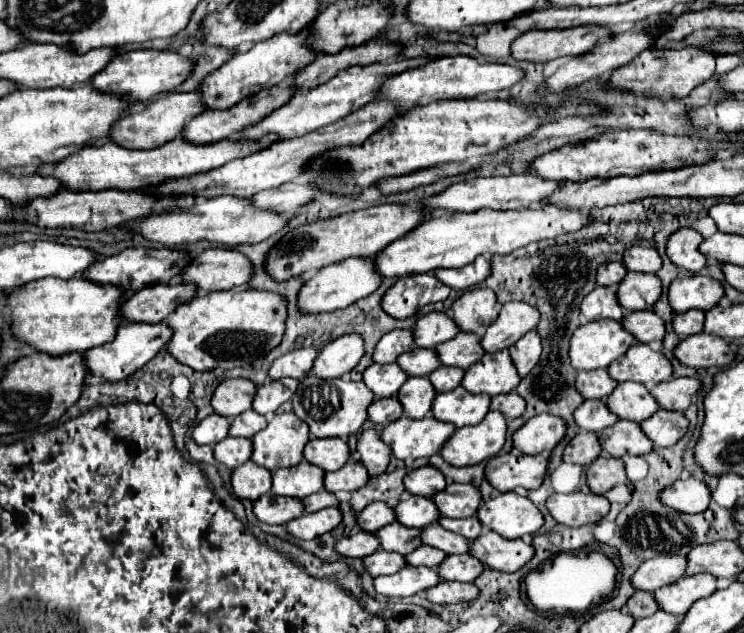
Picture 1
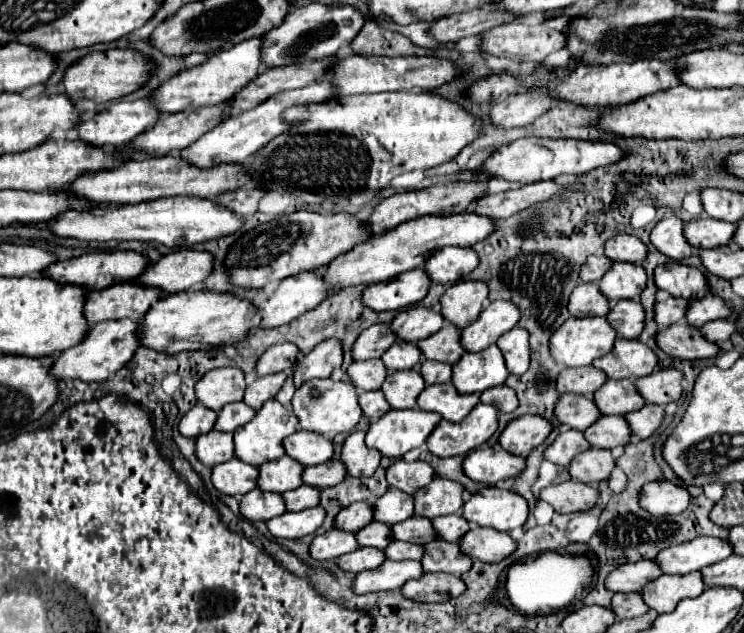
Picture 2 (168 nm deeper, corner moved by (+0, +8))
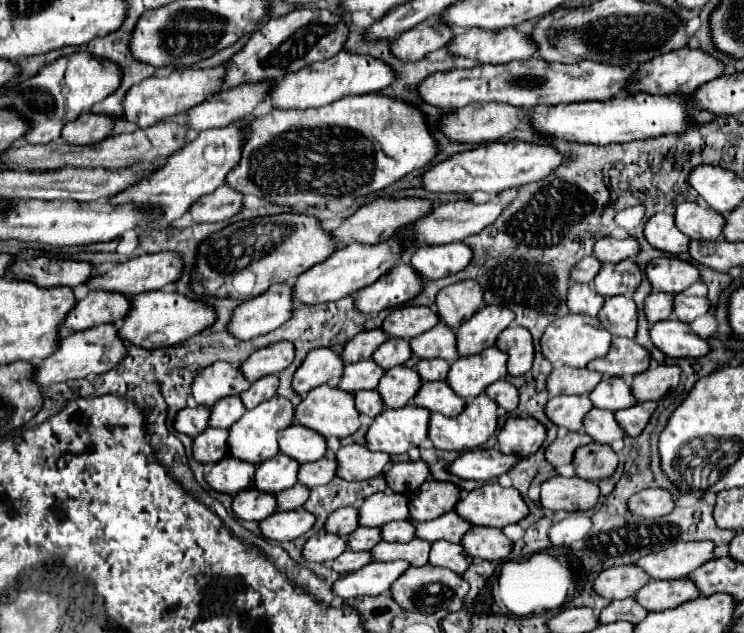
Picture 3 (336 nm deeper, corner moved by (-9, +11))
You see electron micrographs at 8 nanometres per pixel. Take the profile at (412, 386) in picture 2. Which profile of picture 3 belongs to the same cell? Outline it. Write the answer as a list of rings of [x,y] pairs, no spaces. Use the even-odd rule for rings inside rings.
[[[394,366],[384,372],[376,390],[382,396],[386,408],[402,408],[420,390],[420,384],[422,380],[416,376],[416,370],[408,366]]]

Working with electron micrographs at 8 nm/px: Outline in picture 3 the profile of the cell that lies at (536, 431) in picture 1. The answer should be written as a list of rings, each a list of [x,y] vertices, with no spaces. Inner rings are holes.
[[[512,416],[506,420],[502,430],[498,432],[498,446],[504,454],[530,456],[534,454],[546,438],[546,430],[534,418],[518,418]]]

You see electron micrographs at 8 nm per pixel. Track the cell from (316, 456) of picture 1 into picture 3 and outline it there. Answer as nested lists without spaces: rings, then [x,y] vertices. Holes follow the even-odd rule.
[[[300,424],[282,430],[278,436],[278,446],[282,454],[294,458],[300,464],[320,460],[326,452],[326,440],[318,432],[312,432]]]

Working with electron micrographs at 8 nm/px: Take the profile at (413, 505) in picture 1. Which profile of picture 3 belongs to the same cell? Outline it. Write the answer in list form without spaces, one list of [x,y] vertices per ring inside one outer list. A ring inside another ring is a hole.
[[[376,492],[358,508],[360,526],[384,526],[390,520],[408,520],[408,498],[396,492]]]

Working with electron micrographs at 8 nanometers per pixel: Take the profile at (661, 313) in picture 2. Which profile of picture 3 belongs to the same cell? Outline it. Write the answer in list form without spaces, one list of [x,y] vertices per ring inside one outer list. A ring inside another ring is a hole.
[[[652,290],[644,300],[644,314],[650,324],[672,316],[672,294]]]

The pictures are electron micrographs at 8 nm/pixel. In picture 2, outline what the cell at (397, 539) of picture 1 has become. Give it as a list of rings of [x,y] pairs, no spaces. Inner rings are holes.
[[[373,521],[367,527],[363,527],[357,533],[359,545],[361,547],[377,547],[377,549],[385,549],[391,543],[391,525],[387,523],[379,523]]]

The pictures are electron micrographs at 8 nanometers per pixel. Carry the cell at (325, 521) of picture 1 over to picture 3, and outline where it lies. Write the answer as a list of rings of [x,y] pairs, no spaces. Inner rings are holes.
[[[298,508],[298,510],[288,510],[288,512],[274,512],[272,516],[260,522],[260,532],[268,540],[288,542],[308,532],[312,524],[314,524],[314,516]]]

